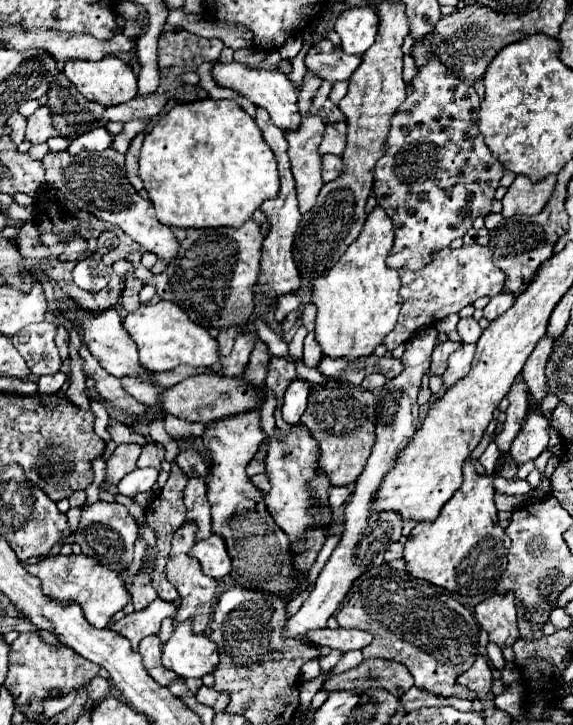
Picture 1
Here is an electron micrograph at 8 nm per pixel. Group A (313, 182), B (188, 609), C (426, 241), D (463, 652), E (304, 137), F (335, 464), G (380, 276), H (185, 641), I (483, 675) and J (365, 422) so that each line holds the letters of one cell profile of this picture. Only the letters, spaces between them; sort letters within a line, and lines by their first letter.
A E
B
C
D
F J
G
H
I

